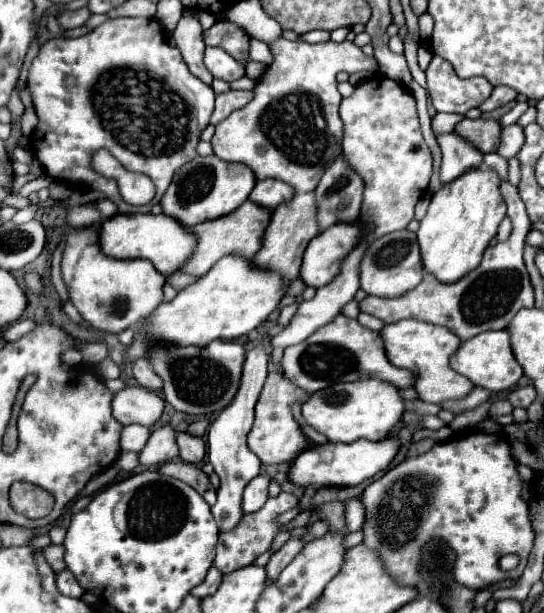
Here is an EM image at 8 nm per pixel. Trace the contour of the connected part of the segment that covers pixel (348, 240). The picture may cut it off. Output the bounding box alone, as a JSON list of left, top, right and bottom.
[300,222,362,286]

